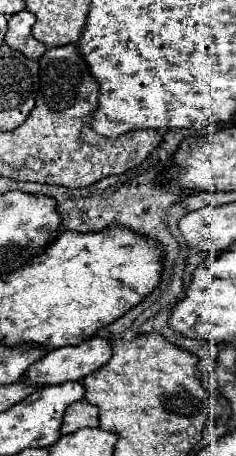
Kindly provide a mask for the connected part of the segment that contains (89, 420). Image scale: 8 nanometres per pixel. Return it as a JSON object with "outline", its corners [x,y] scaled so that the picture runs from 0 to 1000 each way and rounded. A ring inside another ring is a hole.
{"outline":[[[318,879],[275,897],[267,928],[258,928],[258,954],[309,950],[352,936],[411,936],[419,932],[419,901],[369,879]]]}

